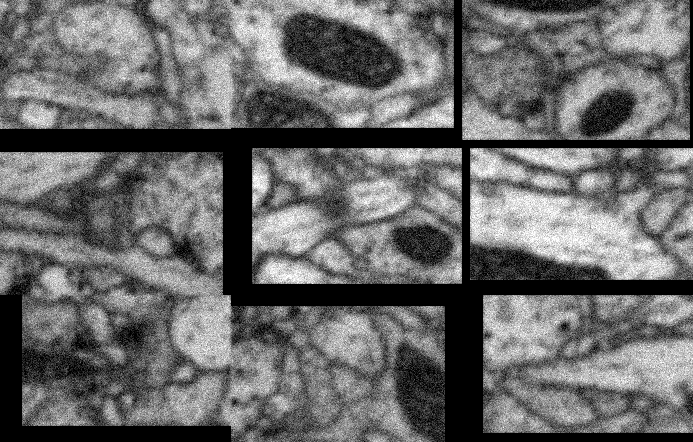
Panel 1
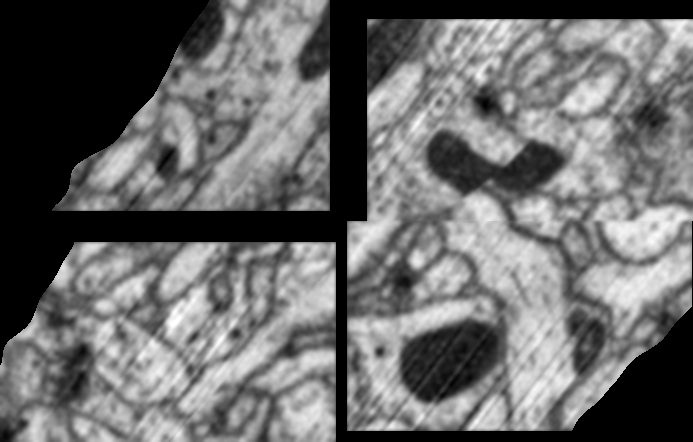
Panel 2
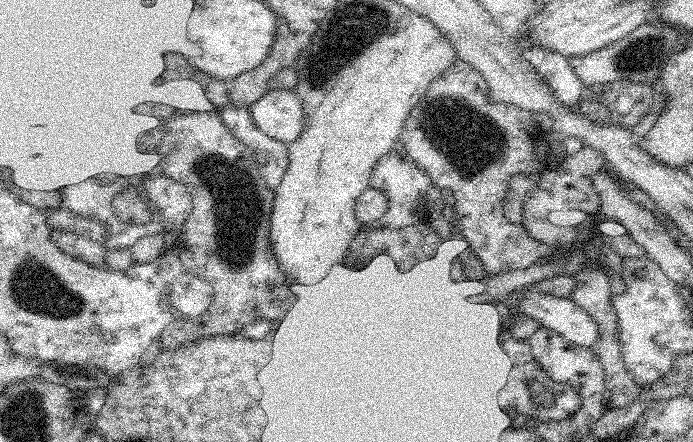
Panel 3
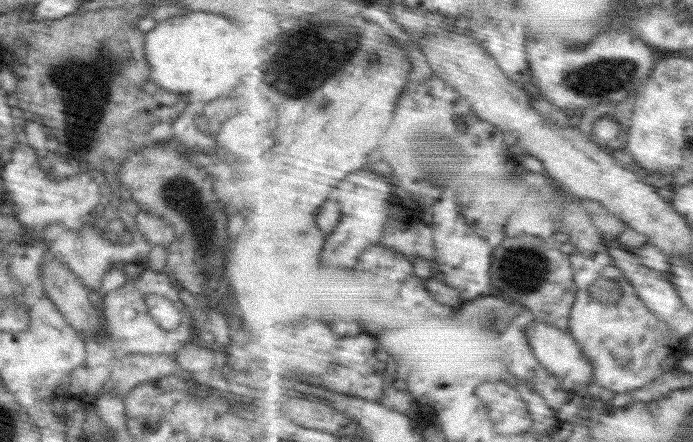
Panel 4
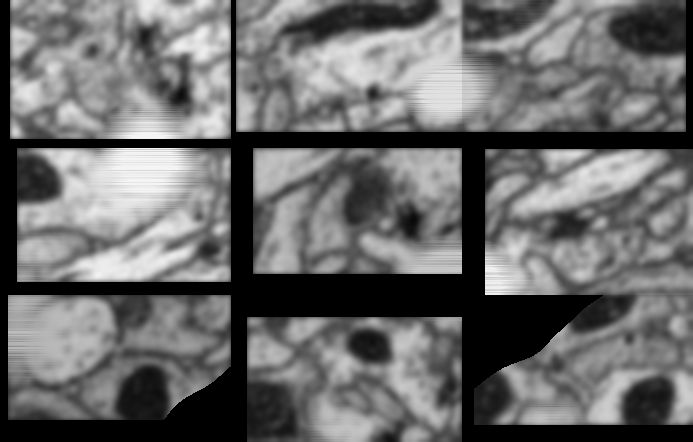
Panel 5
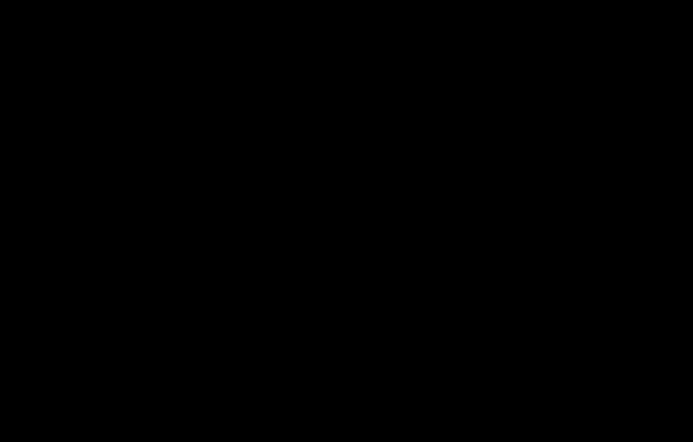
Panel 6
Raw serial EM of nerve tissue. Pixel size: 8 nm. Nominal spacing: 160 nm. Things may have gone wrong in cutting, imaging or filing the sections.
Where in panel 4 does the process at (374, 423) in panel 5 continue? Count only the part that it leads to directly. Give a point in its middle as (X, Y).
(672, 99)

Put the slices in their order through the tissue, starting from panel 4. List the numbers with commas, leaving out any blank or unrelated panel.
4, 3, 2, 1, 5

